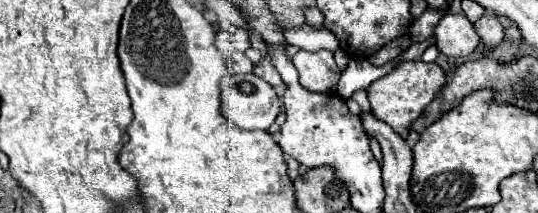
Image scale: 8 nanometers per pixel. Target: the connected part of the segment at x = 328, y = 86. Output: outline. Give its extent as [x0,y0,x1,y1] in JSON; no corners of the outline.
[292,50,340,94]

